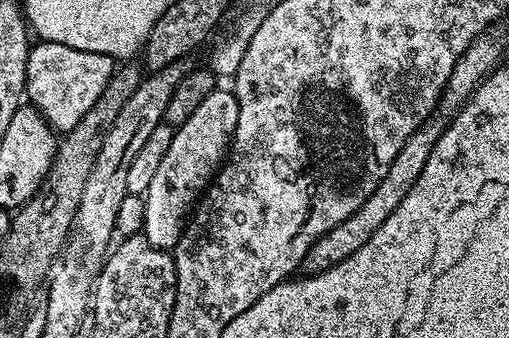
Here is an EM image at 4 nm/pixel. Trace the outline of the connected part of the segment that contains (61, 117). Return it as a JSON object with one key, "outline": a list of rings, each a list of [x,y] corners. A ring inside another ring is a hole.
{"outline":[[[41,41],[29,50],[25,97],[28,104],[45,116],[46,123],[63,135],[91,111],[95,99],[99,99],[107,79],[115,68],[114,58],[95,51],[75,51],[75,47],[63,47],[63,43]]]}

